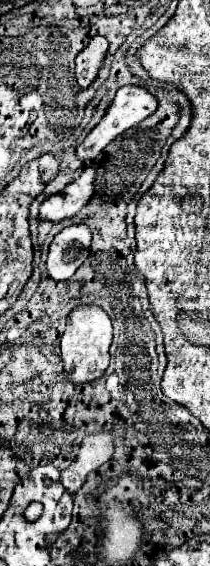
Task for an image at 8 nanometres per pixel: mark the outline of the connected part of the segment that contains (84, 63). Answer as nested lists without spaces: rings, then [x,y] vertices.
[[[92,37],[92,41],[88,43],[86,49],[82,49],[76,57],[76,81],[80,89],[88,89],[92,85],[92,81],[96,79],[102,61],[106,57],[108,51],[108,41],[106,37]]]

